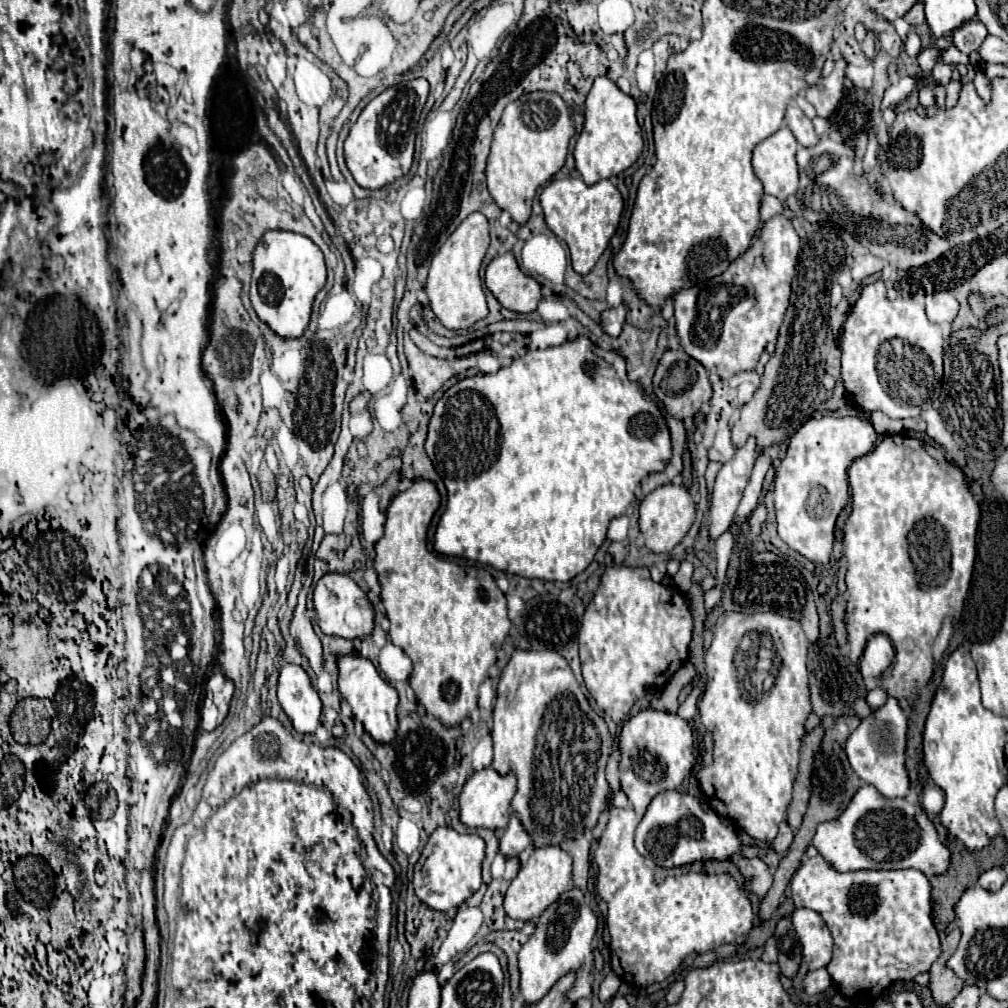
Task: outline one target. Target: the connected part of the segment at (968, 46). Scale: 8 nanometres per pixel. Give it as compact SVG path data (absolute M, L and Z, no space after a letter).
M970 20L964 26L960 26L958 30L952 32L952 44L960 50L960 52L976 52L980 48L980 42L984 42L984 38L988 36L986 26L978 20Z

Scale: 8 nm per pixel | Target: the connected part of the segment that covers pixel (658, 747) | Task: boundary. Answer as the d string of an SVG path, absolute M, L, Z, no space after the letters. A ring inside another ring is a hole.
M652 708L638 712L636 716L628 718L622 724L618 746L622 752L620 758L622 792L628 796L638 816L646 812L648 804L658 792L678 788L682 780L692 774L692 768L696 764L694 734L688 722L676 714L658 712Z

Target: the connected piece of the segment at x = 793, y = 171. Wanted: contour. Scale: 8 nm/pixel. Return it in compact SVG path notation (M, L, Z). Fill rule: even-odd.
M782 126L776 134L760 142L752 154L754 174L764 184L764 192L782 202L798 192L796 148L794 134Z

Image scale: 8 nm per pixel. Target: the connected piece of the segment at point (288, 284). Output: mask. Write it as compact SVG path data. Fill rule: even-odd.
M268 230L254 250L252 268L250 294L258 318L280 338L300 338L310 324L314 298L326 284L326 264L320 248L306 236Z

